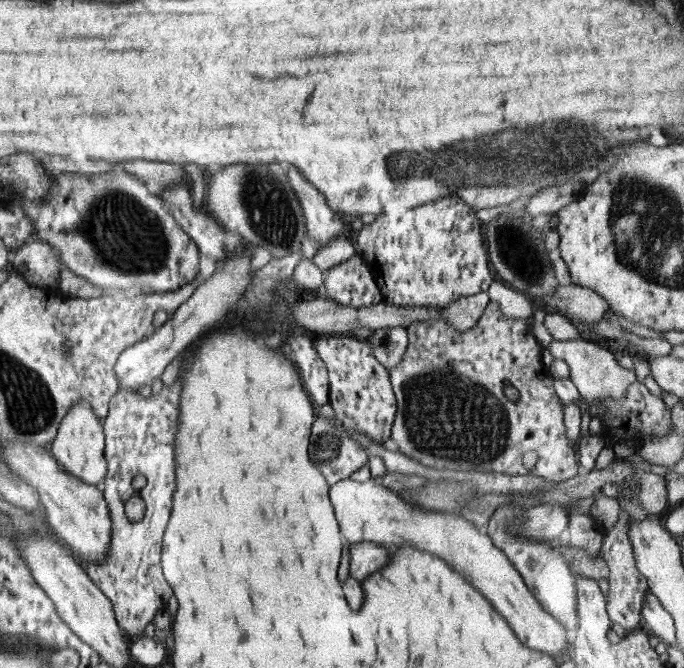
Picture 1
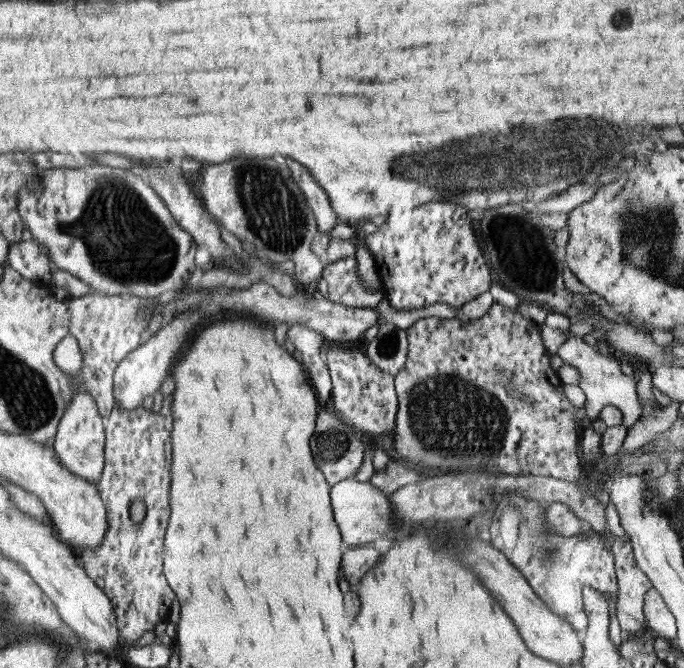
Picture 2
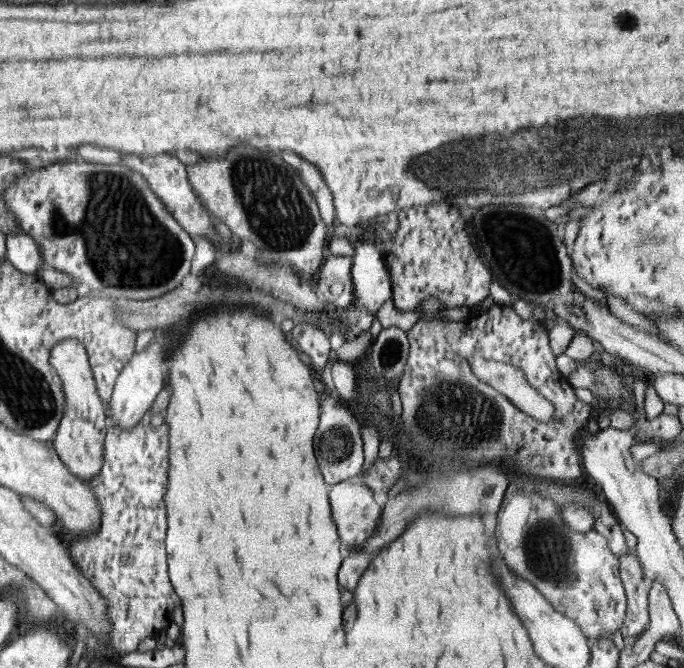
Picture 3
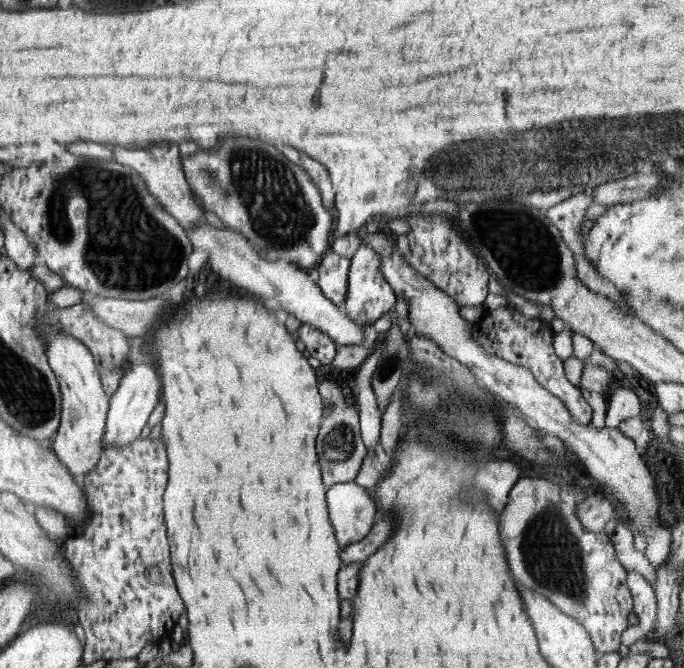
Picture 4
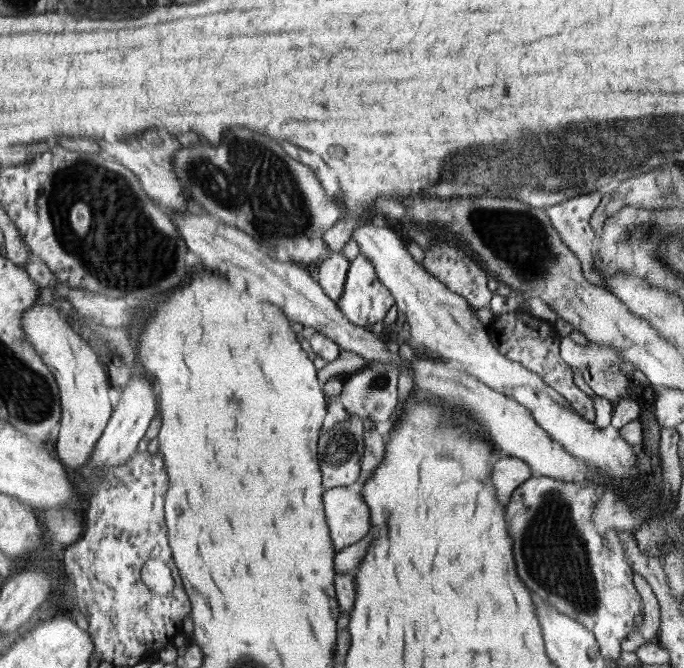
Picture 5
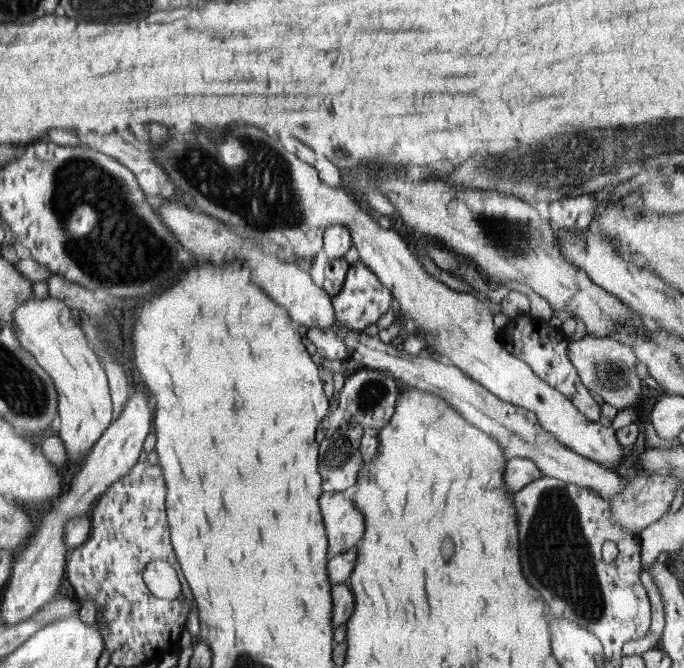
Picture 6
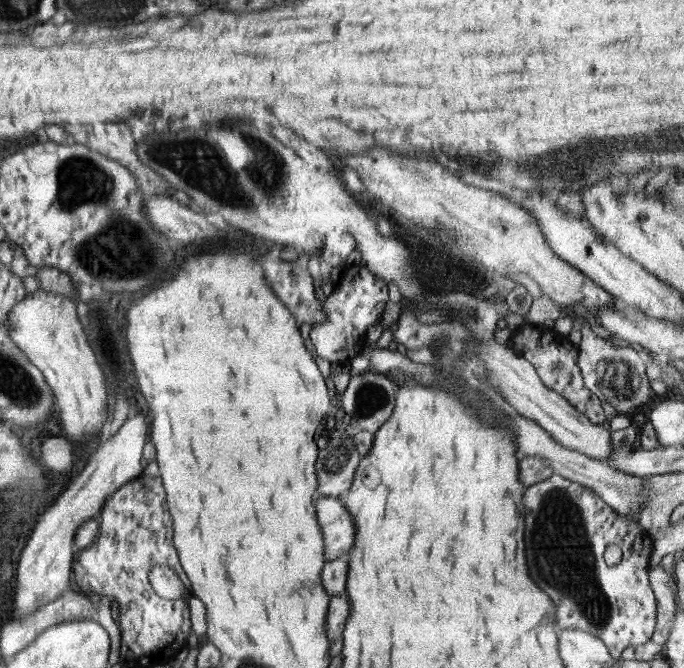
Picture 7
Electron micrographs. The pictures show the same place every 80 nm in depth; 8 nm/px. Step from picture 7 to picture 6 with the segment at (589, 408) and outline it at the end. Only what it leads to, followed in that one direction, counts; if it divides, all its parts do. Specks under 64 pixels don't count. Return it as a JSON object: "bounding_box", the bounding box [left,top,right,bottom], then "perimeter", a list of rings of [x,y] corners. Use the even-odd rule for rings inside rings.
{"bounding_box":[506,315,601,422],"perimeter":[[[520,315],[510,320],[506,326],[512,332],[512,344],[514,344],[514,356],[520,356],[520,360],[530,365],[530,368],[542,379],[552,385],[552,388],[566,395],[573,405],[586,418],[592,422],[599,422],[601,417],[601,406],[598,405],[594,397],[590,395],[589,390],[584,387],[576,368],[572,365],[569,357],[568,343],[569,338],[556,326],[553,326],[544,319],[536,319],[528,315]],[[514,321],[514,324],[511,322]]]}

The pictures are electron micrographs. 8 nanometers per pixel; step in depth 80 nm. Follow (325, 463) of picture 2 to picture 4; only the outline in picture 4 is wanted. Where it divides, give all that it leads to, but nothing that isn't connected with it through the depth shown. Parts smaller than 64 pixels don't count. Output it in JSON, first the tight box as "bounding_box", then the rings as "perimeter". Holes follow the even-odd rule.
{"bounding_box":[316,377,367,486],"perimeter":[[[325,377],[319,383],[319,393],[323,398],[325,416],[316,440],[316,450],[322,468],[322,478],[326,486],[332,486],[340,482],[353,481],[359,473],[364,458],[367,455],[367,448],[361,437],[359,411],[349,405],[346,393],[341,386],[330,377]],[[334,404],[334,409],[330,407]]]}

